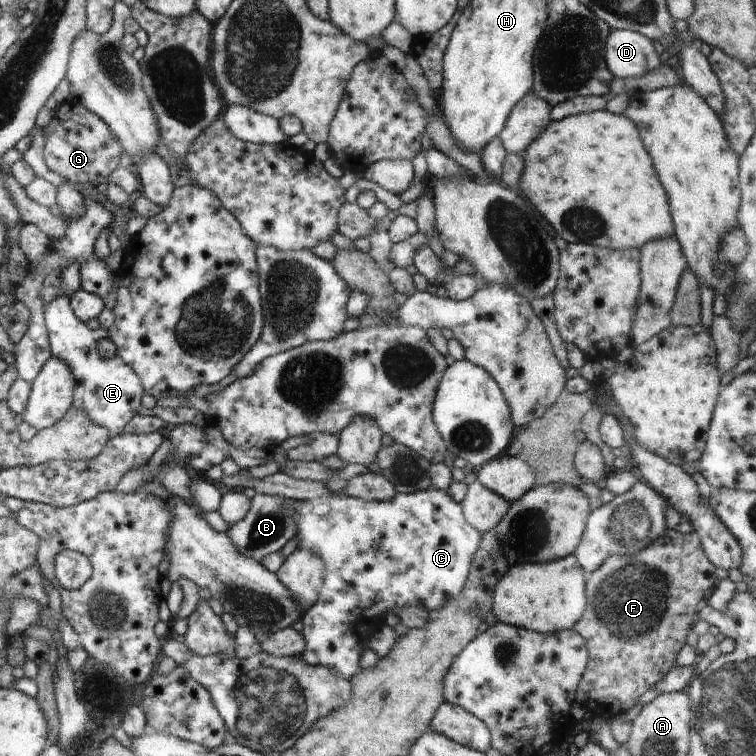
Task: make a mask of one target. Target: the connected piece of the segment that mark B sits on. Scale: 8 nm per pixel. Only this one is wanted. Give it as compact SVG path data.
M256 494L251 499L251 506L246 516L229 527L227 530L234 546L238 546L240 554L246 554L248 558L258 560L269 559L272 554L281 548L298 532L298 514L296 514L298 500L274 496L274 494Z

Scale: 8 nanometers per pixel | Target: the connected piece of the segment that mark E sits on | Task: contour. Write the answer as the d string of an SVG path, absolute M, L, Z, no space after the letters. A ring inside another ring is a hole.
M61 292L47 307L43 308L44 322L48 330L48 340L51 353L62 362L66 362L72 374L76 388L73 390L73 406L76 410L84 410L92 422L106 427L112 434L124 433L124 428L142 407L140 403L145 392L142 388L141 377L133 367L128 366L120 356L104 358L98 352L98 342L109 338L106 329L92 330L85 322L74 314L70 298Z

